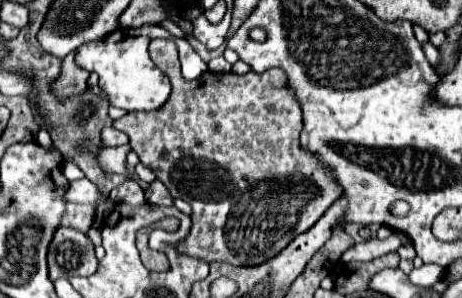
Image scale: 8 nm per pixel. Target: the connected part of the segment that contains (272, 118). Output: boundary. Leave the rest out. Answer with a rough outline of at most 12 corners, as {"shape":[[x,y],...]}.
{"shape":[[284,70],[184,80],[112,126],[194,208],[180,252],[262,264],[342,186]]}

